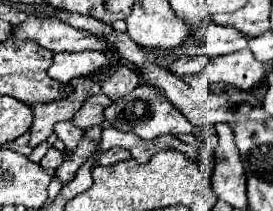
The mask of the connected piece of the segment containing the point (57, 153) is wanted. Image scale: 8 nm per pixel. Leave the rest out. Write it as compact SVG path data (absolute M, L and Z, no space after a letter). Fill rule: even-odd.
M49 148L47 154L39 162L43 168L59 168L63 164L63 152L57 148Z

